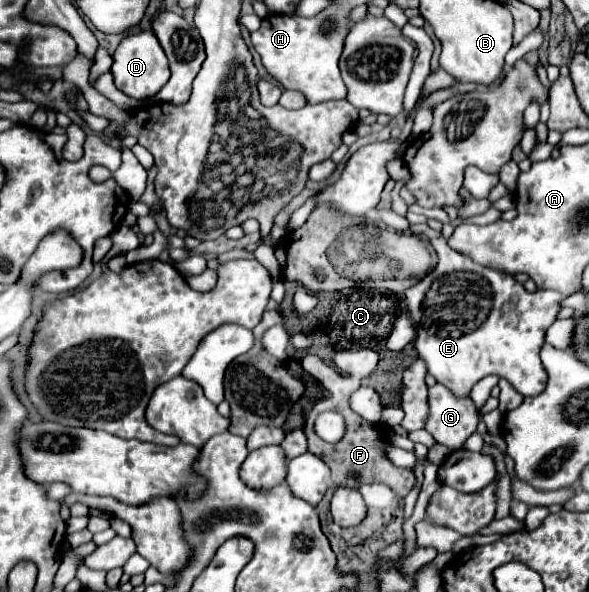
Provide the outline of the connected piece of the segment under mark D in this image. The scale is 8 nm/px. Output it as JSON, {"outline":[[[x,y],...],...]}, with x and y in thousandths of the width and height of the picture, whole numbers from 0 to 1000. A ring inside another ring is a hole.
{"outline":[[[238,52],[211,63],[194,90],[194,110],[190,110],[190,127],[197,147],[228,164],[228,167],[251,167],[261,164],[278,140],[289,133],[289,117],[285,117],[285,100],[278,93],[278,83],[272,79],[272,69],[265,66],[261,52]]]}

